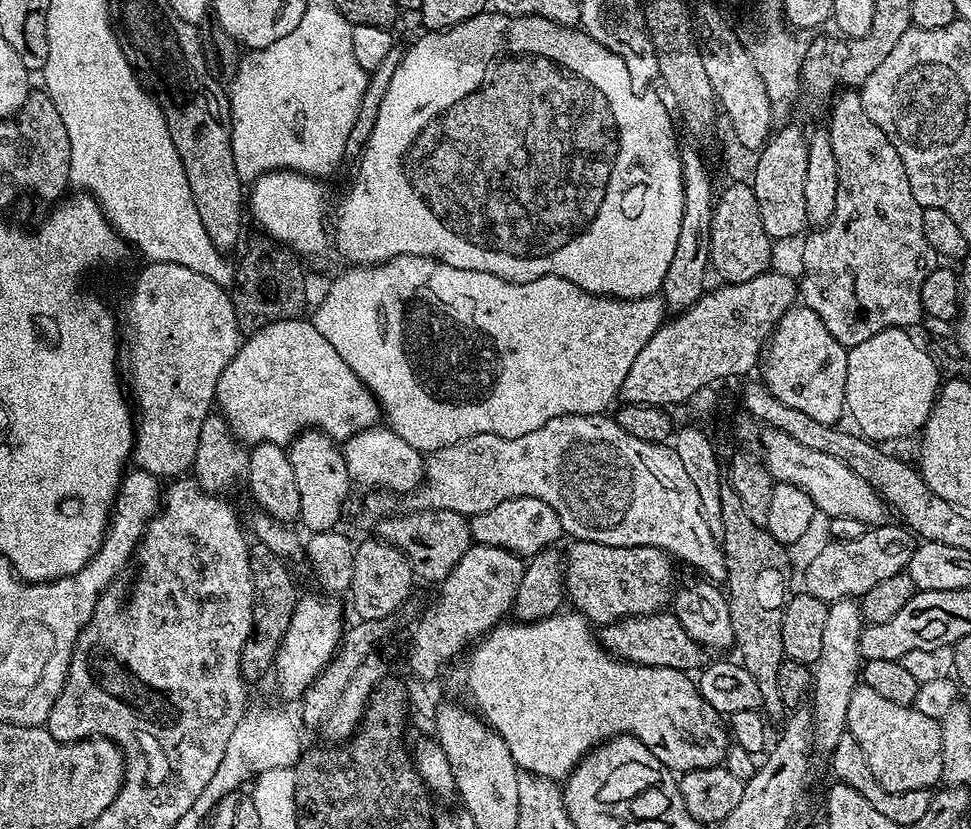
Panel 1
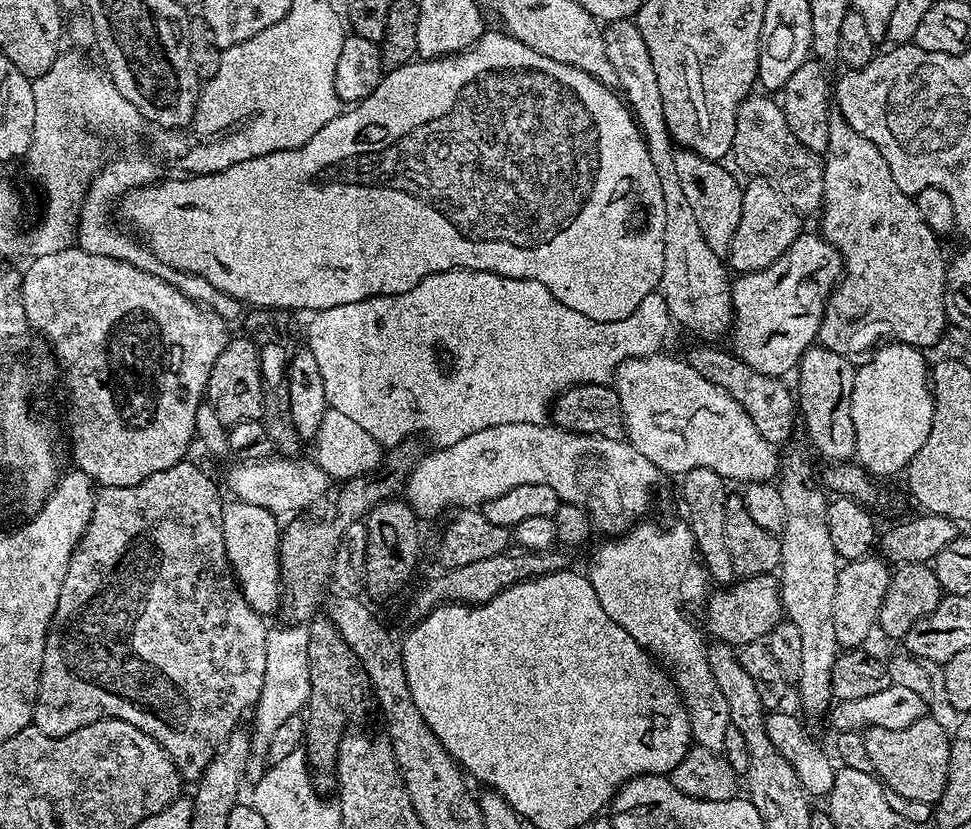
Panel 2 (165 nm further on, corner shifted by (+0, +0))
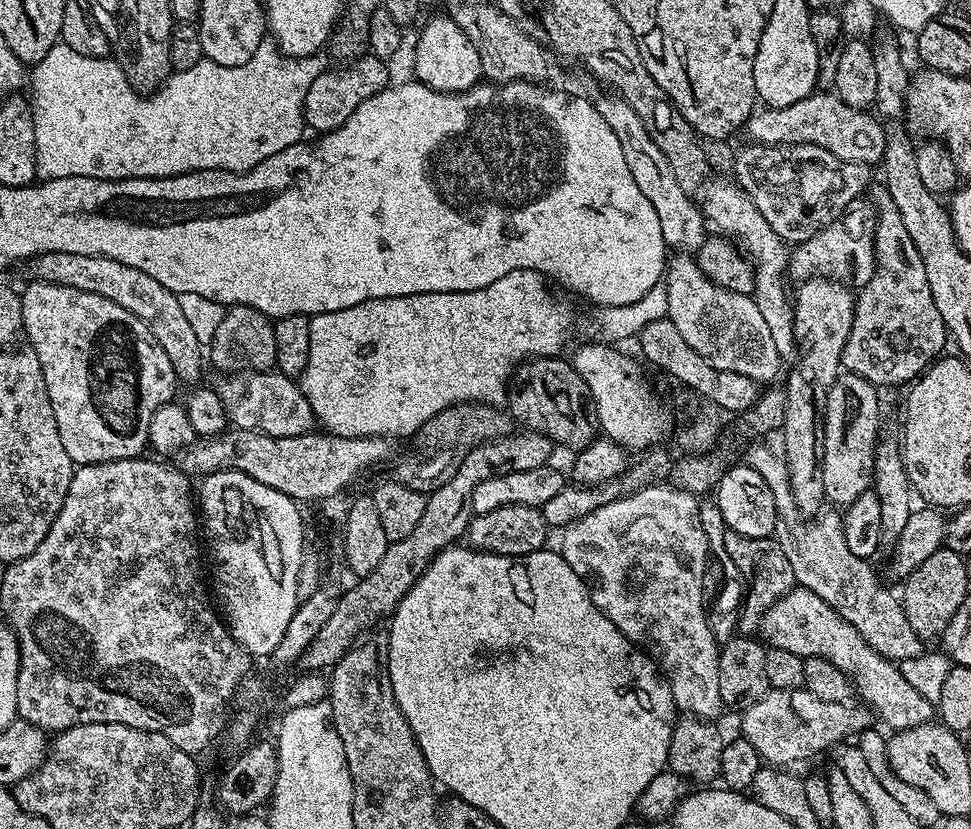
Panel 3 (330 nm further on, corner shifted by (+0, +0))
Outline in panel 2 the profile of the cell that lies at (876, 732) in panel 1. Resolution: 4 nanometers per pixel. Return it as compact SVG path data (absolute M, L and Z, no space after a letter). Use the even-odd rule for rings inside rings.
M925 718L902 730L870 728L863 733L866 754L870 754L872 772L893 796L901 796L914 802L935 805L946 790L950 750L950 733L942 730L938 722Z

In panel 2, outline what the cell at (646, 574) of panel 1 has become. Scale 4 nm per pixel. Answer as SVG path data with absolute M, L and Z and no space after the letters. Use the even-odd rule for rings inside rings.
M775 575L740 578L716 591L720 592L714 593L715 591L713 591L706 600L706 605L708 604L709 628L707 628L707 631L709 633L712 631L713 634L716 635L713 637L721 644L743 646L745 644L754 644L763 641L768 633L775 630L776 625L781 623L782 609L780 606L780 586Z

